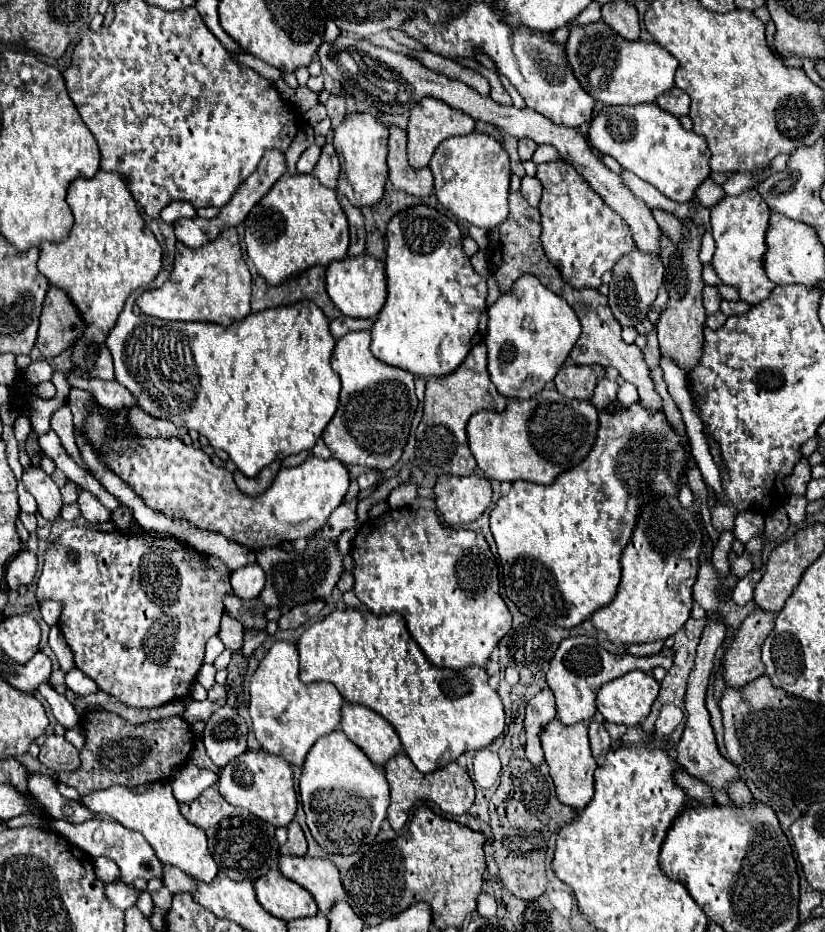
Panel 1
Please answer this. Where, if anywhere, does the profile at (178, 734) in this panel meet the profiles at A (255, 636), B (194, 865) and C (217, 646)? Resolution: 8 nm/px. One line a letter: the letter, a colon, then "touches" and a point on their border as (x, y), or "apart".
A: apart
B: touches (124, 786)
C: apart

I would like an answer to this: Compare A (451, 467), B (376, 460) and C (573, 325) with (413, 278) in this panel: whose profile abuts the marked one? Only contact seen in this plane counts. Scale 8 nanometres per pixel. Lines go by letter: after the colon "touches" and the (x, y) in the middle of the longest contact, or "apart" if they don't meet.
A: touches (458, 366)
B: touches (386, 363)
C: touches (487, 324)

